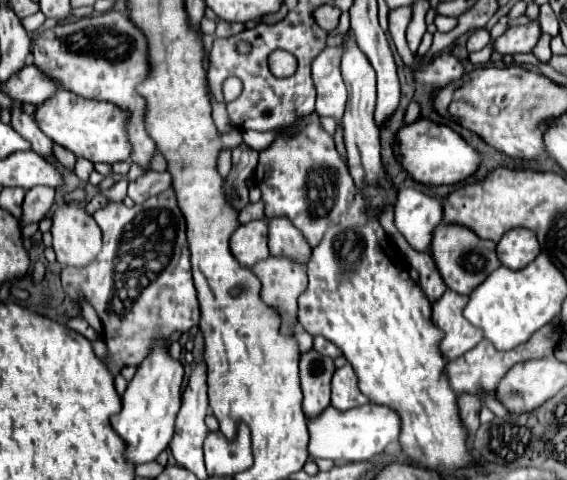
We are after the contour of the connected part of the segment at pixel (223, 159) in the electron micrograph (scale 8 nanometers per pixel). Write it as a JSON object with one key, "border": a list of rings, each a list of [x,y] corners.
{"border":[[[222,149],[218,155],[218,165],[216,165],[220,177],[226,177],[230,173],[230,149]]]}

